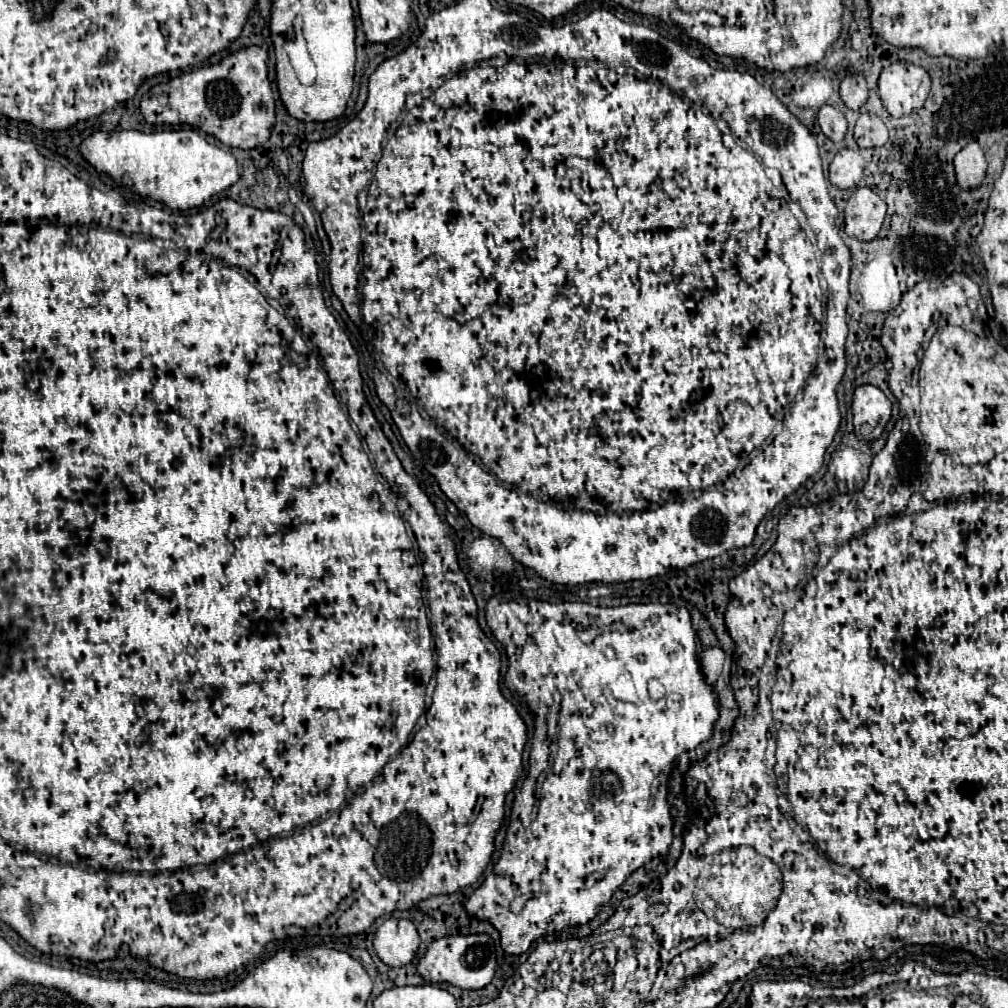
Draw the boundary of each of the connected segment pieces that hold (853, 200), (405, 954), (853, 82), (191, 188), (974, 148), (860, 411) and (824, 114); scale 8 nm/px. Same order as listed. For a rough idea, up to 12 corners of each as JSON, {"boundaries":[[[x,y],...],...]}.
{"boundaries":[[[856,188],[846,204],[846,234],[874,240],[886,202]],[[388,918],[374,952],[388,966],[406,966],[420,938],[410,920]],[[850,74],[840,84],[840,98],[850,110],[868,102],[862,74]],[[195,128],[96,132],[82,156],[184,212],[240,180]],[[978,142],[954,156],[962,188],[976,188],[986,174],[986,156]],[[878,386],[854,392],[858,439],[876,440],[892,418],[892,402]],[[822,106],[818,122],[826,138],[840,142],[848,122],[838,108]]]}

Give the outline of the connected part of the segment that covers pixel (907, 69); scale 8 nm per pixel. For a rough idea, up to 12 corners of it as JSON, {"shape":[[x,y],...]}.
{"shape":[[892,62],[878,80],[890,116],[924,106],[930,74]]}

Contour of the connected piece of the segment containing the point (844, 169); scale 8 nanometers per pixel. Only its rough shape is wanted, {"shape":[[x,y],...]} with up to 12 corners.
{"shape":[[844,148],[830,164],[830,182],[856,188],[862,180],[860,152]]}

